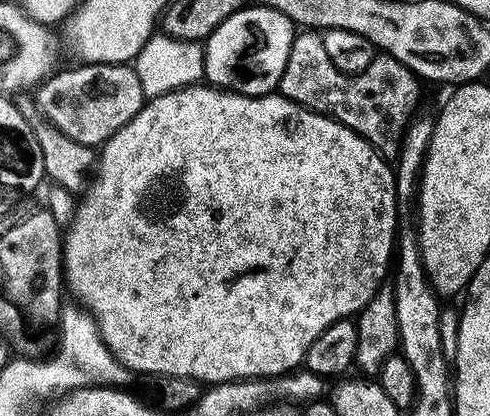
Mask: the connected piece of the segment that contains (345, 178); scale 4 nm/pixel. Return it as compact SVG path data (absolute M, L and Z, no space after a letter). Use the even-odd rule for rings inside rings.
M196 83L196 84L193 84L193 85L186 85L186 87L185 87L185 88L184 88L184 89L175 89L175 90L173 90L173 92L172 92L172 93L161 93L161 94L158 94L158 95L155 95L155 96L152 96L152 97L151 97L151 98L150 98L150 100L148 100L148 101L147 101L147 102L146 102L146 103L144 103L144 105L143 105L143 106L142 106L142 107L141 107L141 111L137 111L137 115L133 115L133 119L132 119L132 120L131 120L131 121L130 121L130 122L129 122L129 123L125 123L125 127L121 127L121 131L117 131L117 132L116 132L116 133L114 133L114 135L113 135L113 136L111 136L111 137L110 137L110 139L109 139L109 140L108 140L108 141L105 141L105 142L103 142L103 144L102 144L102 146L101 146L101 148L100 148L100 149L99 149L99 150L98 150L98 153L97 153L97 164L96 164L96 165L95 165L95 166L94 166L94 169L95 169L95 168L96 168L96 169L95 169L95 182L93 182L93 183L92 183L92 185L91 185L91 182L90 182L90 184L88 184L88 185L87 185L87 186L86 186L86 189L85 189L85 192L84 192L84 193L83 193L83 194L82 194L82 196L83 196L83 195L84 195L84 197L83 197L83 199L82 199L82 197L81 197L81 200L80 200L80 201L79 201L79 202L78 202L78 204L76 204L76 206L75 206L75 213L74 213L74 214L73 214L73 216L72 216L72 219L71 219L71 222L70 222L70 224L69 224L69 225L67 225L67 226L66 226L66 229L65 229L65 236L64 236L64 238L63 238L63 275L64 275L64 278L65 278L65 285L66 285L66 288L67 288L67 289L68 289L68 290L69 290L69 293L70 293L70 296L71 296L71 293L72 293L72 295L73 295L73 296L75 296L75 297L76 297L76 298L74 298L74 300L75 300L75 301L76 301L76 302L78 302L78 304L79 304L79 305L80 305L80 306L82 306L82 308L83 308L83 309L85 309L85 310L87 310L87 311L89 311L89 313L90 313L90 316L91 316L91 317L92 317L92 318L93 318L93 321L94 321L94 317L95 317L95 321L96 321L96 323L97 323L97 324L99 324L99 332L97 332L97 333L98 333L98 336L99 336L99 337L100 337L100 338L102 338L102 339L103 339L103 341L104 341L104 343L105 343L105 344L106 344L106 345L107 345L107 346L108 346L108 348L110 348L110 349L111 349L111 353L112 353L112 355L113 355L113 356L114 356L114 357L115 357L115 358L116 358L116 359L117 359L117 360L119 360L119 361L120 361L120 363L121 363L121 364L123 364L123 365L126 365L126 366L127 366L127 367L128 367L128 368L130 368L130 369L131 369L131 370L132 370L132 371L134 371L134 372L135 372L135 373L136 373L136 374L139 374L139 373L141 373L141 374L140 374L140 375L158 375L158 376L160 376L160 377L192 377L192 379L193 379L193 380L195 380L195 381L197 381L197 382L200 382L200 383L206 383L206 384L207 384L207 385L208 385L208 386L214 386L214 385L219 385L219 384L221 384L221 383L223 383L223 382L229 382L229 381L241 381L241 380L245 380L245 379L247 379L247 378L272 378L272 377L279 377L279 376L281 376L281 375L283 375L283 374L288 374L288 373L290 373L290 372L292 372L292 371L295 371L295 370L298 370L298 369L299 369L299 368L300 368L300 366L302 366L302 365L303 365L303 364L304 364L304 361L305 361L305 358L306 358L306 355L307 355L307 352L308 352L308 351L309 351L309 347L310 347L310 346L311 346L311 344L312 344L312 343L313 343L313 339L317 339L317 335L321 335L321 331L325 331L325 327L329 327L329 326L330 326L330 325L332 325L332 324L333 324L333 323L334 323L334 322L335 322L335 321L341 321L341 320L344 320L344 319L349 319L349 318L352 318L352 317L353 317L353 316L356 316L356 315L358 315L358 314L360 314L360 313L362 313L362 312L363 312L363 308L365 308L365 306L367 306L367 305L368 305L368 303L369 303L369 302L371 302L371 300L372 300L372 299L373 299L373 298L374 298L374 297L375 297L375 295L376 295L376 293L377 293L377 292L378 292L378 291L379 291L379 289L380 289L380 287L381 287L381 286L382 286L382 285L383 285L383 284L384 284L384 281L383 281L383 272L385 272L385 271L386 271L386 269L387 269L387 261L386 261L386 257L387 257L387 256L389 256L389 255L390 255L390 253L391 253L391 248L393 248L393 249L392 249L392 253L393 253L393 250L394 250L394 249L395 249L395 248L396 248L396 245L395 245L395 233L394 233L394 229L395 229L395 228L397 228L397 227L398 227L398 225L399 225L399 213L398 213L398 211L399 211L399 208L401 208L401 202L400 202L400 199L399 199L399 196L398 196L398 195L397 195L397 191L396 191L396 190L395 190L395 170L394 170L394 168L393 168L393 167L392 167L392 164L391 164L391 163L389 163L389 164L388 164L388 163L387 163L387 162L386 162L386 161L388 161L388 160L387 160L387 159L386 159L386 158L385 158L385 157L384 157L384 154L382 154L382 153L380 153L380 152L379 152L379 150L377 150L377 149L374 149L374 147L373 147L373 146L372 146L372 145L371 145L371 144L369 144L369 143L368 143L368 141L367 141L367 140L366 140L366 139L364 139L364 137L363 137L363 136L362 136L362 135L361 135L361 134L359 134L359 133L355 133L355 132L354 132L354 131L353 131L353 130L351 130L351 129L350 129L350 128L349 128L349 127L348 127L348 126L347 126L347 125L343 125L343 124L342 124L342 123L341 123L341 122L339 122L339 121L337 121L337 120L335 120L335 118L334 118L334 117L328 117L328 116L327 116L327 114L326 114L326 113L314 113L314 111L312 111L312 110L311 110L311 109L306 109L306 108L305 108L305 106L303 106L303 105L298 105L298 104L297 104L297 102L295 102L295 101L290 101L290 99L289 99L289 98L287 98L287 97L284 97L284 96L282 96L282 95L280 95L280 94L279 94L279 93L278 93L278 92L273 92L273 93L267 93L267 94L266 94L266 95L265 95L265 96L264 96L264 97L247 97L247 96L246 96L246 95L244 95L244 93L237 93L237 92L234 92L234 91L232 91L232 90L230 90L230 89L220 89L220 88L218 88L218 87L216 87L216 86L214 86L214 85L212 85L212 84L210 84L210 83Z

